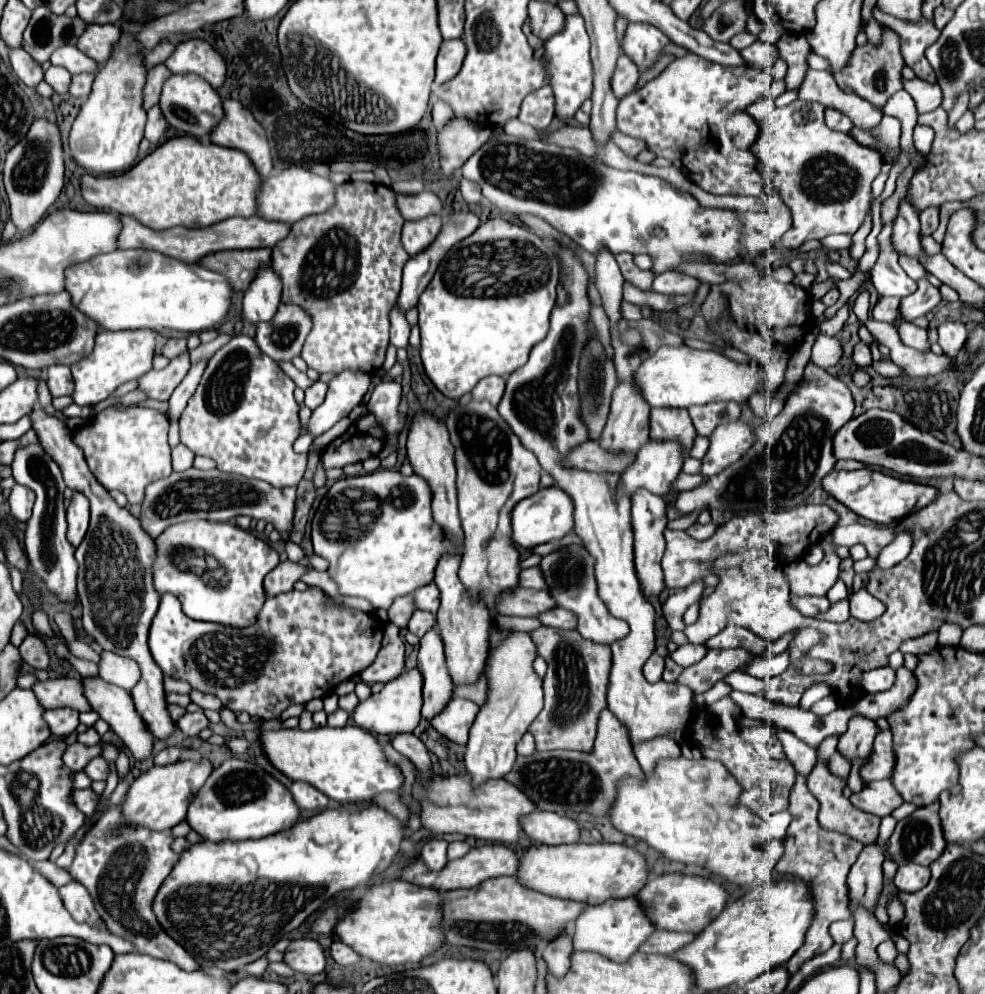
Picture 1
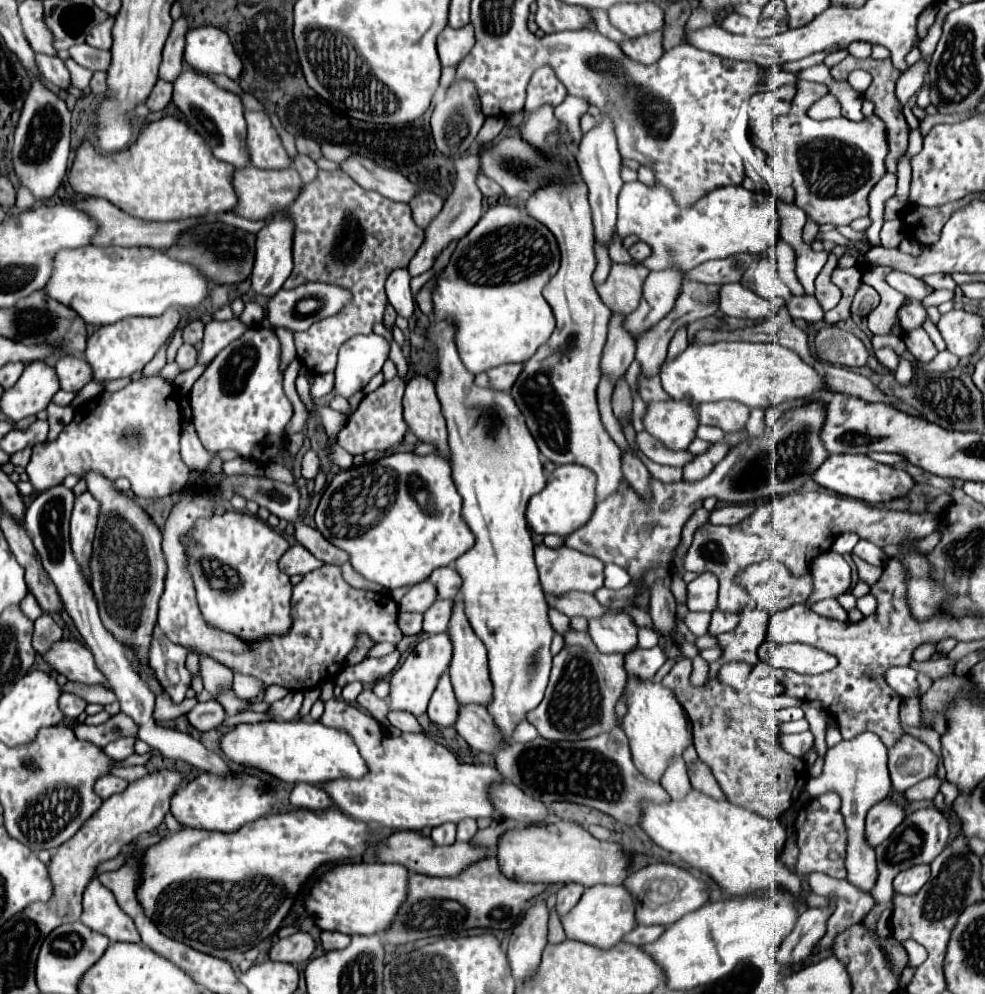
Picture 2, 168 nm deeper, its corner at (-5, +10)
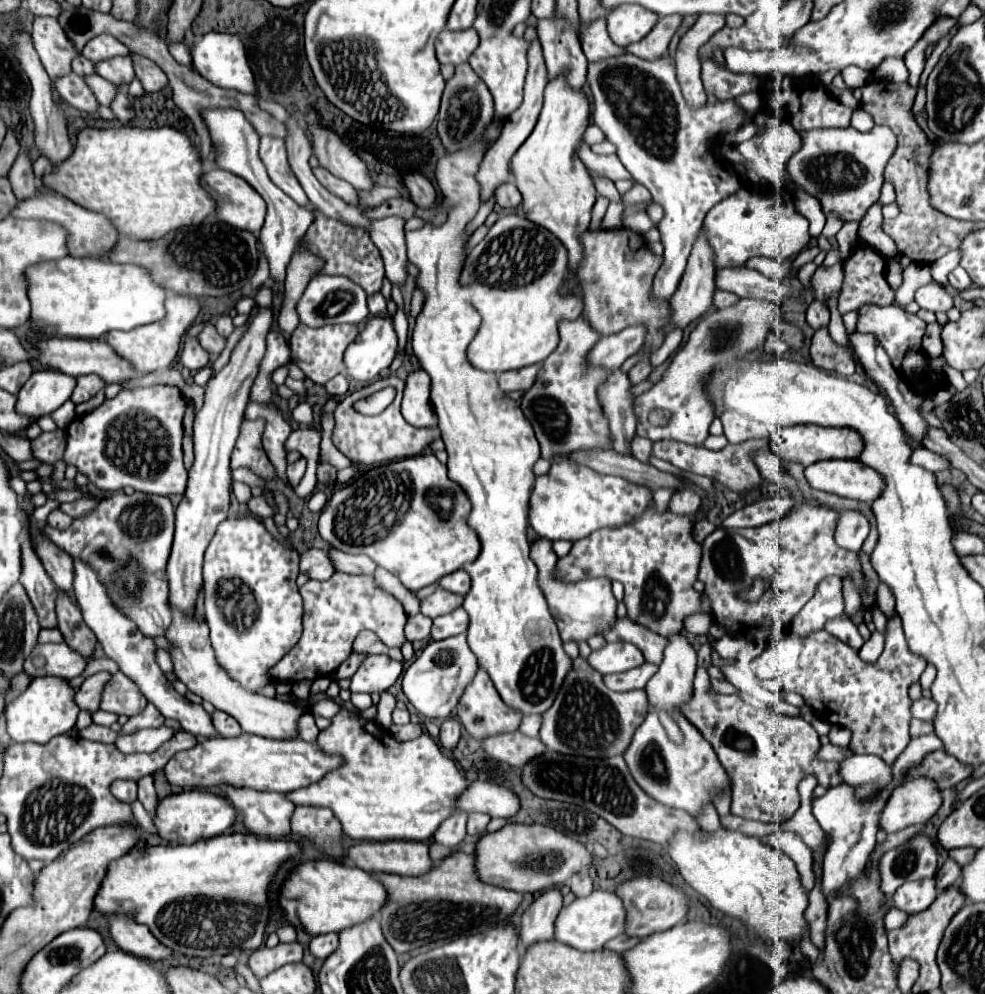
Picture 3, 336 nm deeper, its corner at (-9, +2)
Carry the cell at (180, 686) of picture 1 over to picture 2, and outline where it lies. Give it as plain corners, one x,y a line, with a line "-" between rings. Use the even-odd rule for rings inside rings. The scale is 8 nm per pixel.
154,629
154,653
150,655
150,667
162,685
162,689
172,697
174,703
180,703
186,697
186,691
192,681
192,673
186,669
188,651
182,645
170,643
162,631

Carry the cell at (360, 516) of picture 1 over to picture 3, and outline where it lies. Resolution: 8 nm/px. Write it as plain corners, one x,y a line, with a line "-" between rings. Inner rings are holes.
424,453
372,467
338,489
322,509
318,531
330,547
344,553
364,553
394,573
404,587
418,591
478,557
480,541
466,523
468,515
468,495
448,479
446,465
434,453

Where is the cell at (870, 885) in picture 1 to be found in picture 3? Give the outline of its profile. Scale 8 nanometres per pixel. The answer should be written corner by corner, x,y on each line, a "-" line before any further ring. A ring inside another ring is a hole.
916,777
894,789
882,811
880,827
886,829
886,833
894,833
916,823
926,823
940,805
942,795
938,785
930,777

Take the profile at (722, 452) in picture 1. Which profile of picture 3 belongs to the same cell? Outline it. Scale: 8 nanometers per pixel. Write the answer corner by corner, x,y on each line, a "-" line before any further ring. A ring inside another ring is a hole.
686,489
680,493
674,493
670,499
670,511
674,511
674,515
692,515
700,509
700,495
694,489

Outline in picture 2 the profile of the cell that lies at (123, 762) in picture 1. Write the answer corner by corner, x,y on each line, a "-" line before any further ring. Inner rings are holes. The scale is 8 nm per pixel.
104,775
104,777
100,777
100,779
96,781
94,791
96,791
96,795
100,795
102,799
108,799
108,797
114,795
114,793
122,793
126,787
128,787
128,781
120,779
120,777

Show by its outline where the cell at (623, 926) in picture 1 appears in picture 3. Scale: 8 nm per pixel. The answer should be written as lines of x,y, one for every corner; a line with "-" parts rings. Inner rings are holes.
594,889
590,895
586,895
586,899
576,899
574,903
562,907
554,923
556,927
554,939
574,949
580,949
580,951
602,949
606,941
624,933
624,919
626,919
626,911
622,907
622,901
610,891

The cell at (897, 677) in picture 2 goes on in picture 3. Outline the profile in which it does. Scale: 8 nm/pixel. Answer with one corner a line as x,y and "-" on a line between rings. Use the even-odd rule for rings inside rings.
918,699
918,701
912,703
912,715
920,721
932,723
934,721
934,711
936,711
934,699

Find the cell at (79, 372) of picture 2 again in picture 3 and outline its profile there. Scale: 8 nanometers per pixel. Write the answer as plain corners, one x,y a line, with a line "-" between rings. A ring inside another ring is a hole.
84,375
84,377
78,377
78,383
76,383
76,389
72,393
72,401
78,405
78,403
84,403
88,399
92,399
98,391
102,391
106,387
104,379
100,379
98,375

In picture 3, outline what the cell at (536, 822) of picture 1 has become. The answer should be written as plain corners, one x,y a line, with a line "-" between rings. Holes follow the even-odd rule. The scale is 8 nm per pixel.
474,781
470,783
470,787
466,789
466,793
462,793
462,799
458,799
458,811
464,813
488,813
490,817
512,817
514,813
518,813
520,809
520,801
518,797
502,787
496,785
492,781

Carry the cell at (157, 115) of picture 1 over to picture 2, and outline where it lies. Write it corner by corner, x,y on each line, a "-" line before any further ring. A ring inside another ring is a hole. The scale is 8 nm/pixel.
158,79
156,87
152,89
150,99
146,101
146,107
150,111
162,111
162,109
166,109
170,99
172,99
172,83
166,83
166,81

